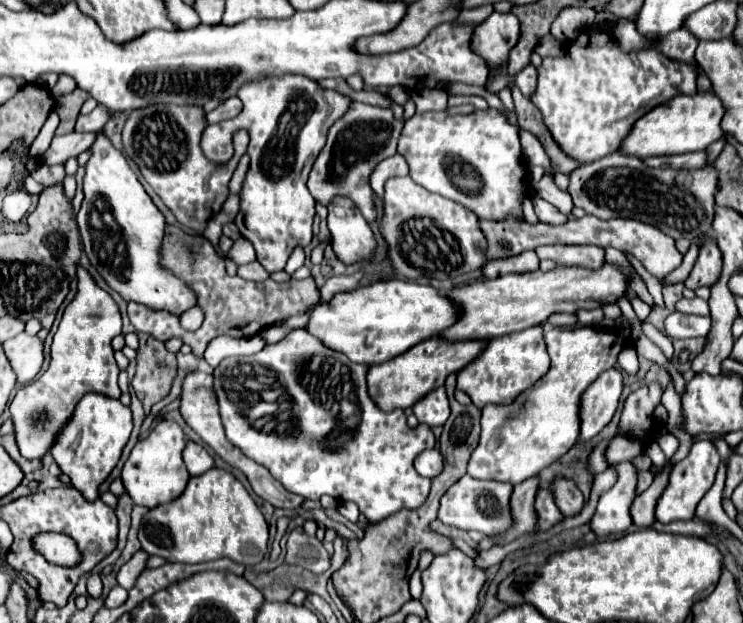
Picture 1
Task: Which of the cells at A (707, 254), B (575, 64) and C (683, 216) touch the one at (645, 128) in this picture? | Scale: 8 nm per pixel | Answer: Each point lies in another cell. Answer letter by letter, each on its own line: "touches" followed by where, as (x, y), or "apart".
A: apart
B: touches (652, 109)
C: touches (631, 155)

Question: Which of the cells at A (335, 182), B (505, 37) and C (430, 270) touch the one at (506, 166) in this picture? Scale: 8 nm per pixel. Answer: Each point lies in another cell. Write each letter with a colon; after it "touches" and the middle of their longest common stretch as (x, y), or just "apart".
A: touches (399, 135)
B: apart
C: touches (443, 197)

